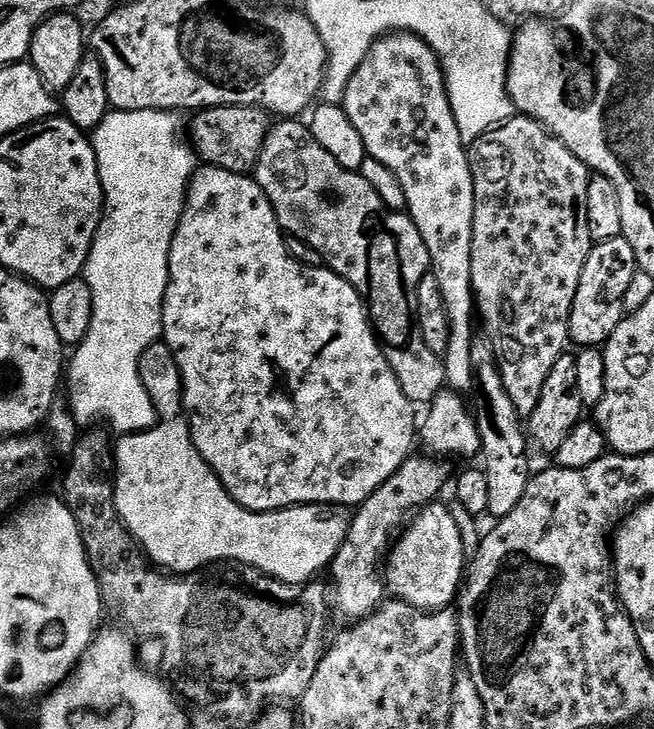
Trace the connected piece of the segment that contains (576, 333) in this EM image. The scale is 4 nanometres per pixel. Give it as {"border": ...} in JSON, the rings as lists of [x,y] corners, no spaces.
{"border":[[[623,235],[593,243],[590,254],[586,258],[586,266],[582,270],[582,282],[578,282],[578,294],[574,294],[574,306],[570,310],[568,334],[573,345],[576,344],[580,348],[595,348],[608,343],[610,334],[614,334],[614,330],[626,315],[624,311],[626,290],[634,279],[636,271],[638,269],[634,258],[634,246],[630,246],[630,242],[626,242]]]}

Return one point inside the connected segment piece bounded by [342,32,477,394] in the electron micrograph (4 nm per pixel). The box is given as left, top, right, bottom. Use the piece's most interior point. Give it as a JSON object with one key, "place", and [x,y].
{"place":[397,99]}

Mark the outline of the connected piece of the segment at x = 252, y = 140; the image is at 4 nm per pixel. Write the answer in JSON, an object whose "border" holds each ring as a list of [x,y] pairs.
{"border":[[[222,106],[206,108],[195,113],[190,143],[199,159],[205,165],[230,170],[234,174],[247,176],[255,173],[256,163],[262,154],[262,146],[268,137],[269,113],[254,106]]]}

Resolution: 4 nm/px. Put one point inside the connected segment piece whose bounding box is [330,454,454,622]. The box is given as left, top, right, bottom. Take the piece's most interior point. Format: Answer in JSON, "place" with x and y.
{"place":[358,571]}

